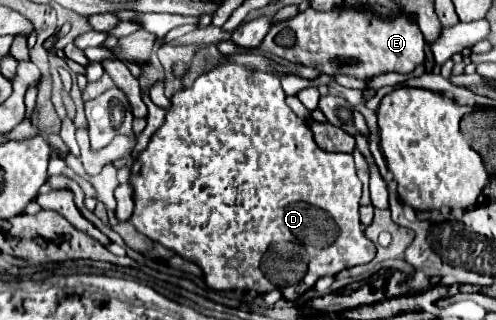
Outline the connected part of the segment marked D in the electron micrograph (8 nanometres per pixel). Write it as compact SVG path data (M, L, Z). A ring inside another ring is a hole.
M234 63L222 65L214 71L198 77L190 89L182 89L172 97L172 107L166 113L164 125L152 135L148 147L138 155L138 159L132 167L130 183L134 185L134 203L136 203L134 213L130 217L132 225L148 239L152 239L168 249L174 249L186 261L196 263L204 273L206 285L212 289L218 289L218 291L240 289L240 291L256 291L262 295L266 291L264 277L268 277L268 281L272 281L272 285L276 285L278 289L296 287L298 293L304 293L310 287L314 287L314 283L320 277L334 277L342 269L370 263L376 255L376 245L364 235L364 227L362 227L360 215L358 215L362 183L356 175L352 155L328 153L328 151L320 149L312 137L308 123L304 119L296 117L284 99L286 99L286 93L282 91L278 77L262 73L262 71L250 73L242 65L234 65ZM278 245L286 245L286 255L274 255L272 261L264 263L264 273L262 273L262 269L260 269L262 257L270 251L270 247L278 247Z

